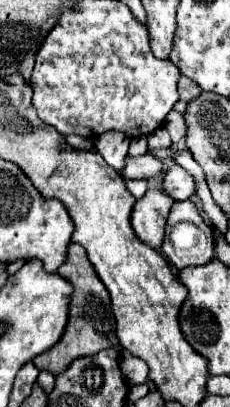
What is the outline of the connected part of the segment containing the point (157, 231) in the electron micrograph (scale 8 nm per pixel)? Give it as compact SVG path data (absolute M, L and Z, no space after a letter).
M148 189L142 199L138 199L132 207L130 225L146 245L154 249L160 249L162 237L164 237L164 225L168 211L172 207L172 199L164 191Z

